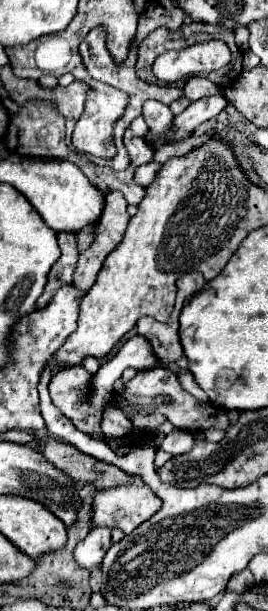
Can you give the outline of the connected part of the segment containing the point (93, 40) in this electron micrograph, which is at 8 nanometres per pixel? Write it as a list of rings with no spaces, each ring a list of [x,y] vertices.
[[[93,28],[93,30],[85,36],[83,44],[79,46],[79,54],[81,54],[81,58],[83,58],[83,64],[85,64],[85,70],[89,72],[89,76],[93,76],[95,80],[101,80],[101,82],[105,82],[105,84],[113,84],[115,88],[119,88],[119,90],[123,90],[123,92],[129,94],[129,108],[127,108],[125,116],[117,122],[117,150],[119,150],[117,156],[115,156],[115,158],[109,158],[109,160],[93,158],[93,162],[97,162],[99,166],[109,166],[109,168],[113,168],[113,170],[117,170],[117,172],[119,172],[119,170],[125,170],[125,168],[131,164],[131,160],[129,160],[129,154],[127,154],[127,150],[125,150],[125,146],[123,146],[123,132],[127,130],[127,126],[131,124],[133,118],[141,116],[143,102],[145,102],[145,100],[159,100],[159,102],[163,102],[163,104],[171,104],[173,100],[177,100],[177,98],[183,96],[183,90],[181,90],[181,88],[173,88],[173,86],[157,86],[157,84],[141,82],[141,80],[137,78],[137,74],[135,74],[135,56],[137,56],[137,52],[133,52],[133,50],[129,52],[129,58],[127,58],[125,64],[115,64],[115,62],[111,60],[111,56],[109,56],[107,48],[105,48],[105,32],[103,32],[103,28]]]

